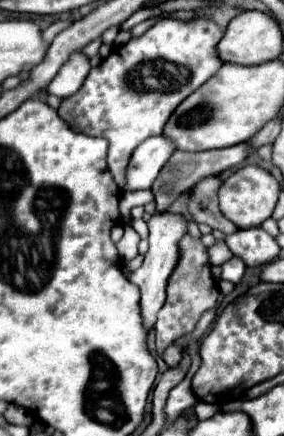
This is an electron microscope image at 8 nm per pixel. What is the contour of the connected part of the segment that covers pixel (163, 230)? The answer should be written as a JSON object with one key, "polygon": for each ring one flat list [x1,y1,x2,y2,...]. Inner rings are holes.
{"polygon":[[164,211,164,213,154,213,148,221,148,229,150,229,150,237,148,237,148,253,144,255,144,263,140,269,136,269,132,275,130,275,130,281,140,289,142,293,142,299,140,299,140,305,142,305,142,317,144,317,144,327,150,331,156,323,156,313,158,309,162,307,164,299,166,299,166,285,168,285,168,279,172,275,172,271,176,269,178,265,178,259,180,259,180,239,188,233,188,219,180,213,170,213,170,211]]}

